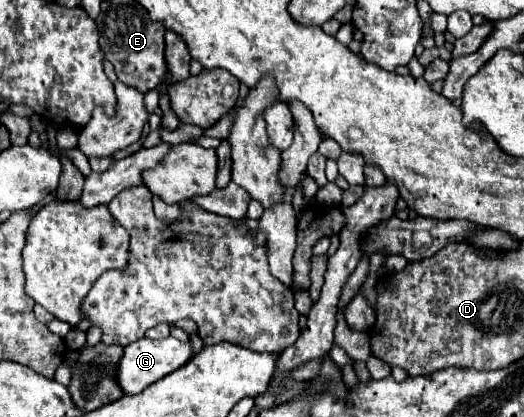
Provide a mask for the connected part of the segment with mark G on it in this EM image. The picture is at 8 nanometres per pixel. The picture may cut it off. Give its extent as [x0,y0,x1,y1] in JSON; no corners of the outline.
[117,336,193,394]

